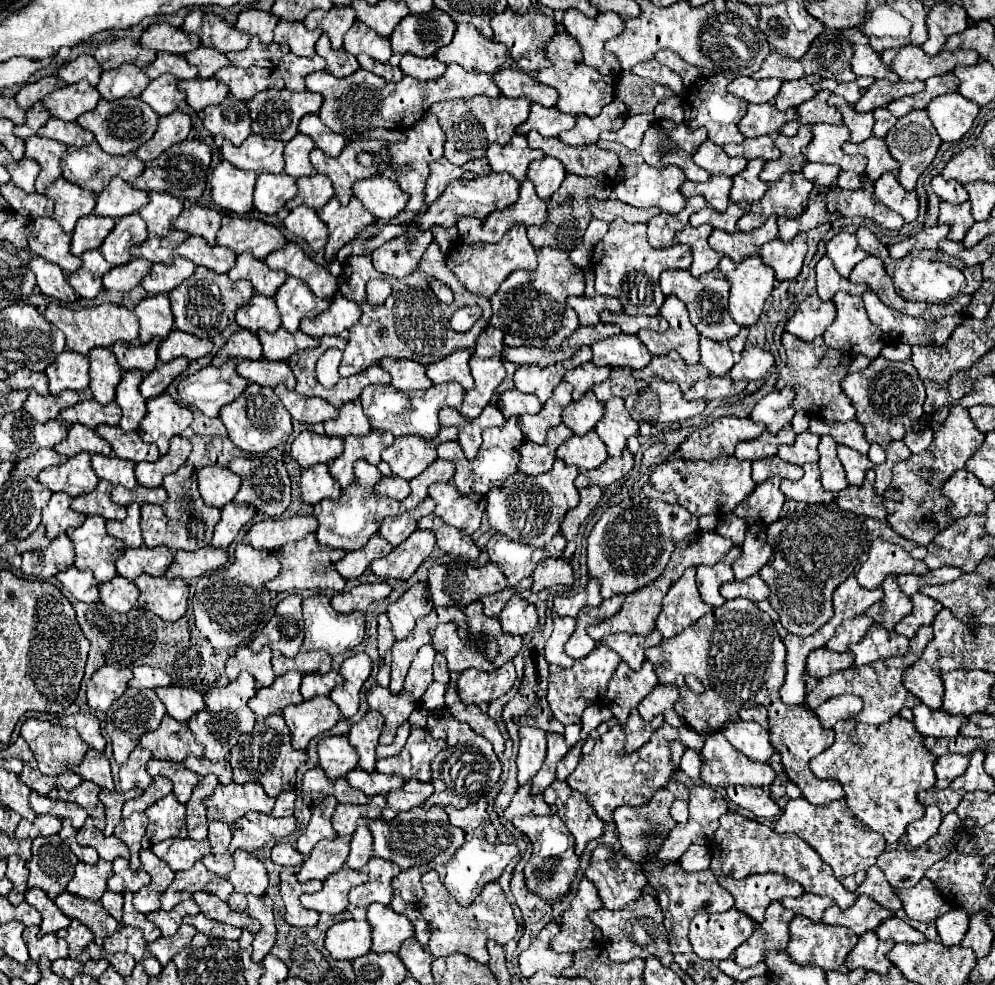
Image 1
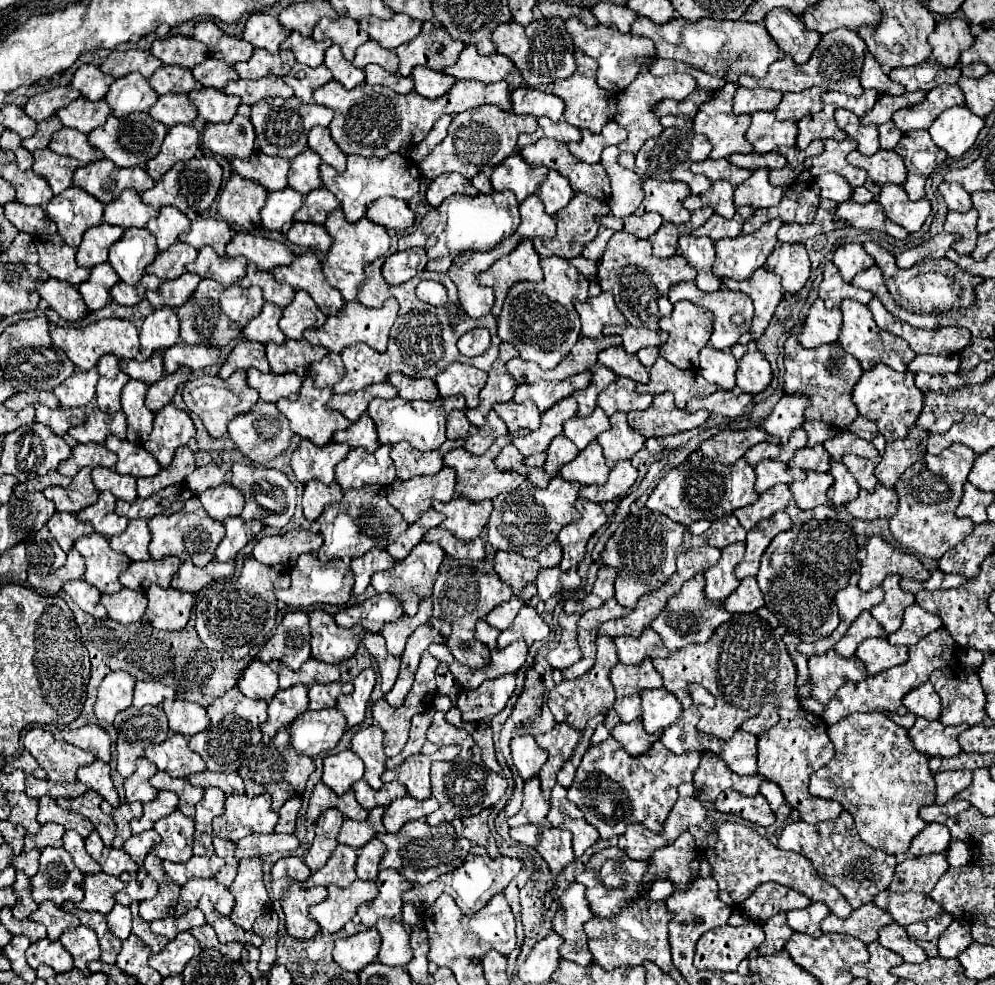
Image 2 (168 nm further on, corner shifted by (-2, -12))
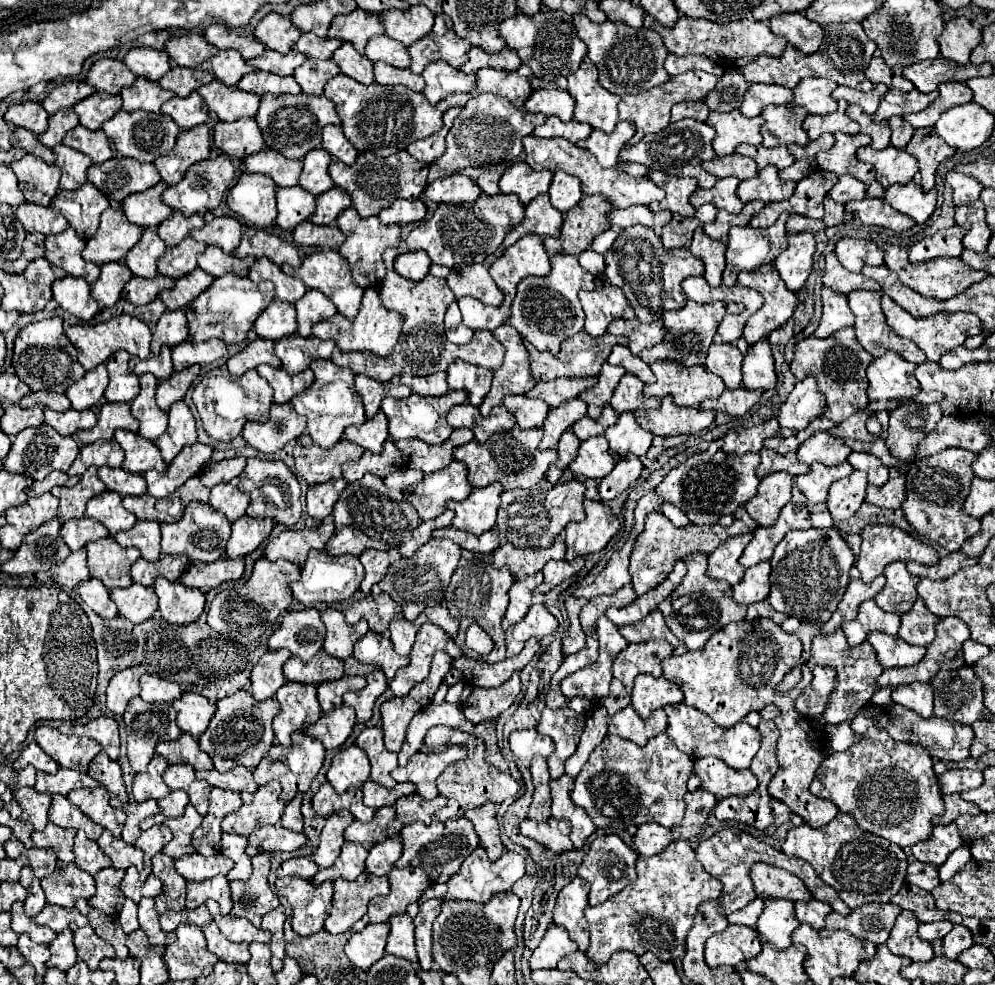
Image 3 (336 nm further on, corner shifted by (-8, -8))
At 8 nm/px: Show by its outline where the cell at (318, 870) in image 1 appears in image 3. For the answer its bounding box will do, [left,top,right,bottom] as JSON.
[311,842,367,886]

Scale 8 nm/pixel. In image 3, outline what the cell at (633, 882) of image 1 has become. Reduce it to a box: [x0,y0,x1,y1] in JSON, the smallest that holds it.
[579,834,637,906]

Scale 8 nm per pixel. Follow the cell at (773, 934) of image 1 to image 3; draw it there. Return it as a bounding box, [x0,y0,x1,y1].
[757,900,799,950]

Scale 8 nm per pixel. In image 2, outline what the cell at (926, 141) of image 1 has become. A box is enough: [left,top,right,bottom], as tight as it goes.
[895,130,947,200]

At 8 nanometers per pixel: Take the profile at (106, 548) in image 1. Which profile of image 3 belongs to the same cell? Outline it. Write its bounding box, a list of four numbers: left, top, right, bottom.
[87,536,139,590]

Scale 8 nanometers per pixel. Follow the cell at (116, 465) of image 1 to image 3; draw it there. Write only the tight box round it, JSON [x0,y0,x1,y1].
[99,466,147,496]

